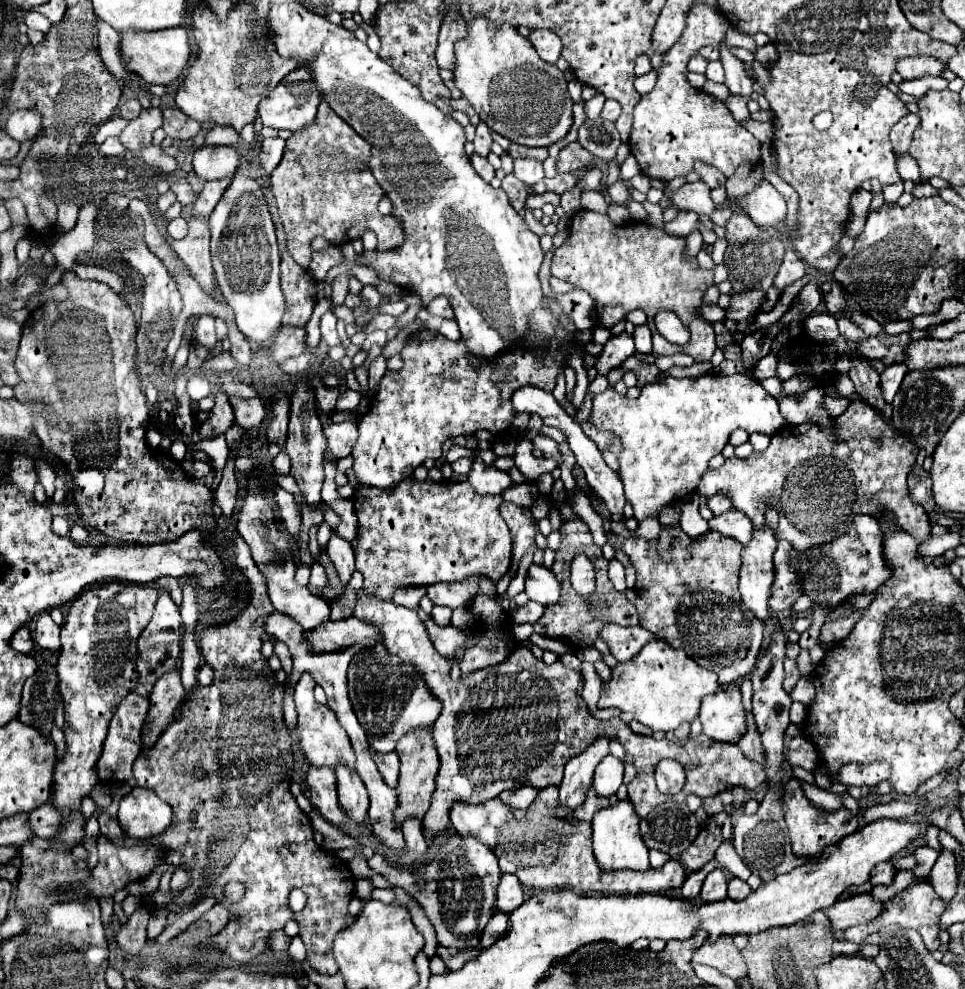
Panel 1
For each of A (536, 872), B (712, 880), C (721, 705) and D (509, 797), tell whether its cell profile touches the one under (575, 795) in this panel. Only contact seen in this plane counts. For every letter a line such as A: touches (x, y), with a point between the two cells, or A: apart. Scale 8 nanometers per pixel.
A: touches (556, 797)
B: apart
C: apart
D: apart

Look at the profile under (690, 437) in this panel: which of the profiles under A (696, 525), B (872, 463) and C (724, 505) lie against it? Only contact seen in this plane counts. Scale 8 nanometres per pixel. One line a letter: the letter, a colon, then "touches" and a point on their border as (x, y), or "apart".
A: touches (686, 496)
B: touches (701, 479)
C: apart

